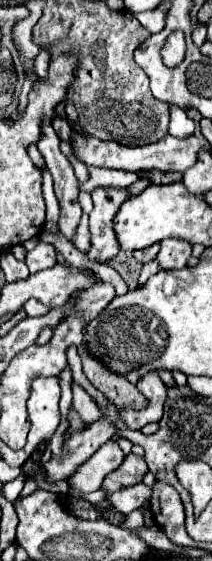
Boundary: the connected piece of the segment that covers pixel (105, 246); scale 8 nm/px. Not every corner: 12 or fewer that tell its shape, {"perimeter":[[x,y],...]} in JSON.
{"perimeter":[[126,189],[92,191],[90,249],[106,263],[120,247],[112,217],[128,199]]}

